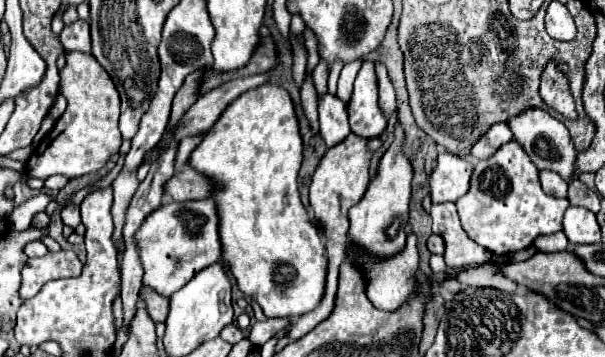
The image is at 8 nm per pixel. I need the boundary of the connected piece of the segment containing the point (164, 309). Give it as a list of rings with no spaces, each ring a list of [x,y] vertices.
[[[143,286],[141,296],[143,296],[145,304],[147,304],[147,312],[151,314],[151,318],[155,322],[165,322],[167,314],[169,314],[169,300],[165,296],[153,292],[149,286]]]

